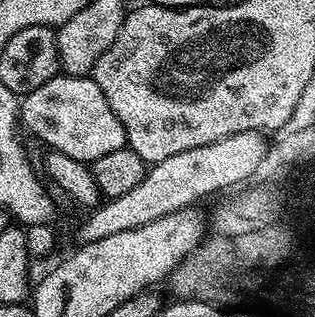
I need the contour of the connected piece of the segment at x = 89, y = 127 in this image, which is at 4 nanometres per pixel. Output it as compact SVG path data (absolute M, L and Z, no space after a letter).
M58 75L47 79L43 87L35 87L35 91L24 94L19 101L19 121L25 125L48 147L52 152L62 153L76 161L92 163L102 155L108 155L111 151L119 151L126 148L125 128L119 123L119 115L111 111L111 103L107 103L107 95L99 91L99 83L95 83L92 76L71 77Z

